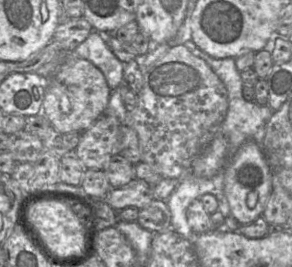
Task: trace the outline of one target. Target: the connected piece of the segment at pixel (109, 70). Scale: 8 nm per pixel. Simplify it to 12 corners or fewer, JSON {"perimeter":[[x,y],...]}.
{"perimeter":[[97,31],[66,52],[97,67],[111,91],[123,82],[123,63]]}

